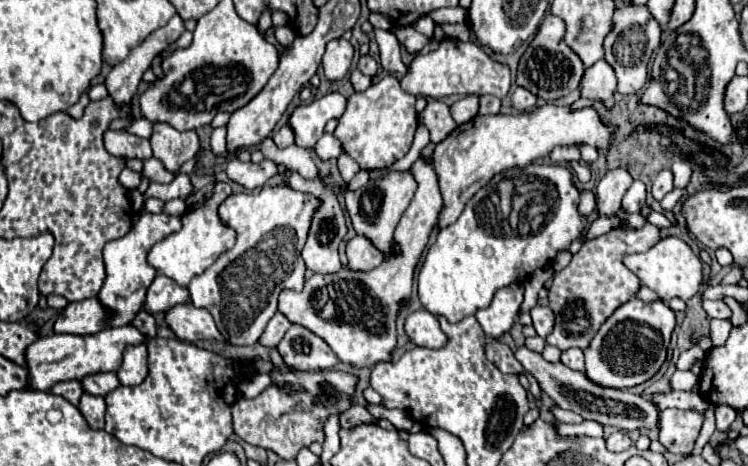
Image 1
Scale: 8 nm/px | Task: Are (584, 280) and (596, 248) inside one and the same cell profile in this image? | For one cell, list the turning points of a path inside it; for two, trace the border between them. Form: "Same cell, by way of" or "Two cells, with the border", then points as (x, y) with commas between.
Same cell, by way of (597, 267)

